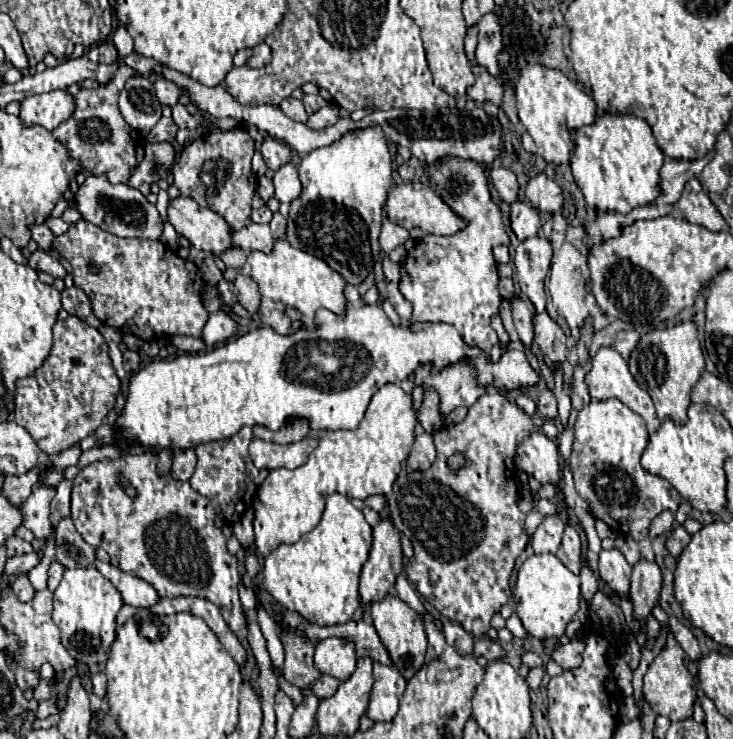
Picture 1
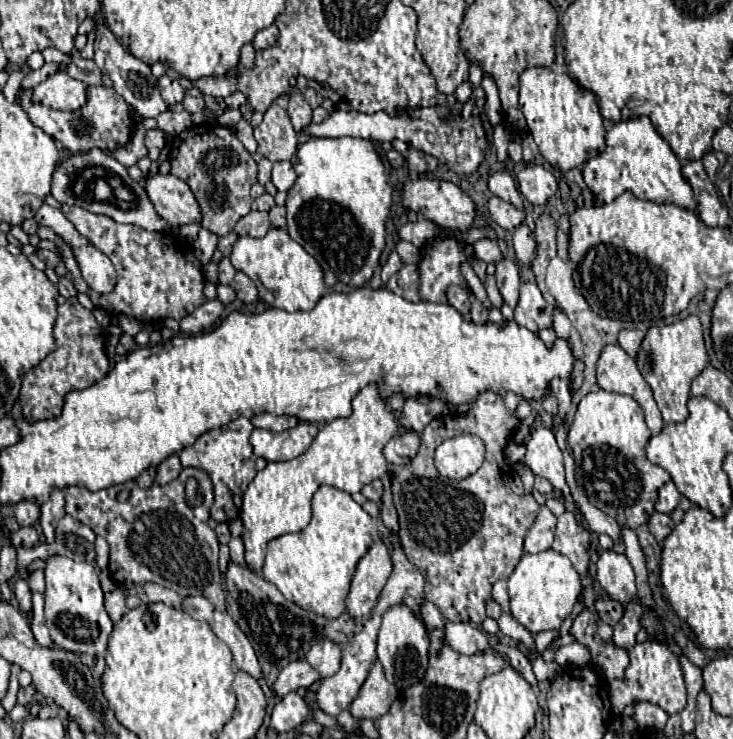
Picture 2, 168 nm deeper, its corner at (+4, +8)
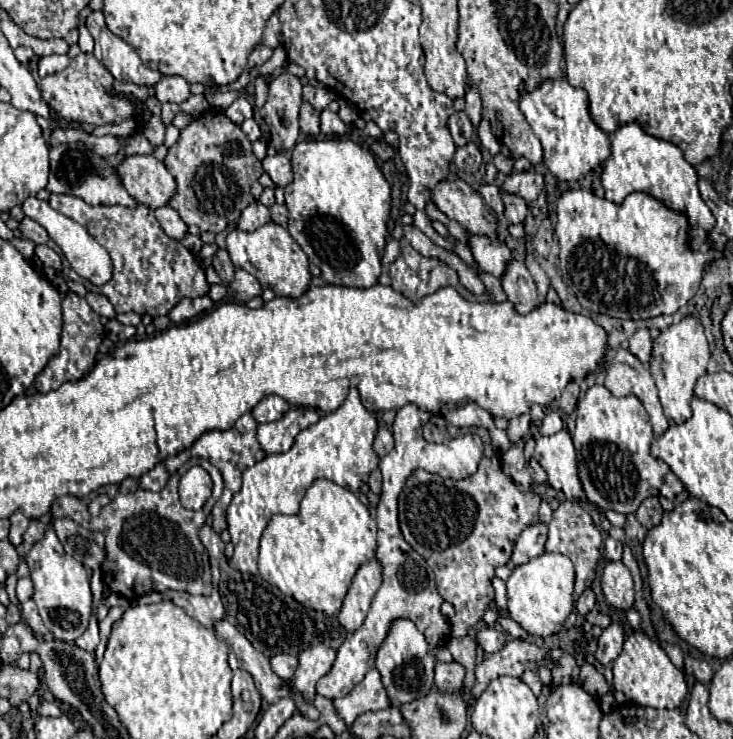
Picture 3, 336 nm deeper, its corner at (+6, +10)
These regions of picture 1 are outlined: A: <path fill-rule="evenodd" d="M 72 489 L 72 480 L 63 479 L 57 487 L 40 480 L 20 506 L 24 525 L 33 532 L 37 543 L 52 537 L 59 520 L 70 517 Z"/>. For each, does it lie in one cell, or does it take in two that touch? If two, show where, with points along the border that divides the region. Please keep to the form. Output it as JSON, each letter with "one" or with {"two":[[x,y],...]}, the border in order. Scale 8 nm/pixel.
{"A":{"two":[[56,487],[49,505],[49,520],[53,527]]}}

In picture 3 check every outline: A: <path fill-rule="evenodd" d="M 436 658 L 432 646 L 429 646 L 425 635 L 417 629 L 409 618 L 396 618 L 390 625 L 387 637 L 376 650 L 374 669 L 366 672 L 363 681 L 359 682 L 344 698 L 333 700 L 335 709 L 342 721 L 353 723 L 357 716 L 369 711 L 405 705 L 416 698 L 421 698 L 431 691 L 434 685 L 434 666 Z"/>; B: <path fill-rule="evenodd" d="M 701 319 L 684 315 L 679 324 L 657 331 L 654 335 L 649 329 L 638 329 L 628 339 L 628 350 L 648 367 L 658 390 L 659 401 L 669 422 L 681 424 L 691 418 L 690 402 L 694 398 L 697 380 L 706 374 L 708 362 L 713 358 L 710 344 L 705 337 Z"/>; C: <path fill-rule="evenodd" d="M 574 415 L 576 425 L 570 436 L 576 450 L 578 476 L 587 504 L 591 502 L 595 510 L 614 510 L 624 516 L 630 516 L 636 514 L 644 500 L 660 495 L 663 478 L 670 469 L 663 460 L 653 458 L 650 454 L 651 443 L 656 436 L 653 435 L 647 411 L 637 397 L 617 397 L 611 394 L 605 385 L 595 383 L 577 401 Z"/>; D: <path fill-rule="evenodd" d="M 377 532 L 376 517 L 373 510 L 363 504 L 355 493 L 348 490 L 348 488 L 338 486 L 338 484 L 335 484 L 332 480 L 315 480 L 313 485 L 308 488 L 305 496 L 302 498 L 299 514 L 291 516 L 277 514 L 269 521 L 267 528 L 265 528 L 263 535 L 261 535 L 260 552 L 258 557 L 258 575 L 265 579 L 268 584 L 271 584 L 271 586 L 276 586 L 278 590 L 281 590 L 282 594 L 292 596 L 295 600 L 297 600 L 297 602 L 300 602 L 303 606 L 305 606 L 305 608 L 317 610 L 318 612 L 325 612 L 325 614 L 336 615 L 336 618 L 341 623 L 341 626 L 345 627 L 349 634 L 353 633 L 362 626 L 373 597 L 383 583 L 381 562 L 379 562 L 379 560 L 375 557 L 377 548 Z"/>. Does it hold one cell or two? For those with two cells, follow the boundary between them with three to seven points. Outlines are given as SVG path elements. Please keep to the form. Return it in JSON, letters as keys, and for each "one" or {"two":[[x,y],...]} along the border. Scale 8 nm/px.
{"A":{"two":[[375,668],[380,675],[380,680],[391,705]]},"B":{"two":[[653,334],[651,337],[652,345],[647,363],[648,366]]},"C":"one","D":{"two":[[374,557],[365,561],[356,570],[348,585],[337,615]]}}

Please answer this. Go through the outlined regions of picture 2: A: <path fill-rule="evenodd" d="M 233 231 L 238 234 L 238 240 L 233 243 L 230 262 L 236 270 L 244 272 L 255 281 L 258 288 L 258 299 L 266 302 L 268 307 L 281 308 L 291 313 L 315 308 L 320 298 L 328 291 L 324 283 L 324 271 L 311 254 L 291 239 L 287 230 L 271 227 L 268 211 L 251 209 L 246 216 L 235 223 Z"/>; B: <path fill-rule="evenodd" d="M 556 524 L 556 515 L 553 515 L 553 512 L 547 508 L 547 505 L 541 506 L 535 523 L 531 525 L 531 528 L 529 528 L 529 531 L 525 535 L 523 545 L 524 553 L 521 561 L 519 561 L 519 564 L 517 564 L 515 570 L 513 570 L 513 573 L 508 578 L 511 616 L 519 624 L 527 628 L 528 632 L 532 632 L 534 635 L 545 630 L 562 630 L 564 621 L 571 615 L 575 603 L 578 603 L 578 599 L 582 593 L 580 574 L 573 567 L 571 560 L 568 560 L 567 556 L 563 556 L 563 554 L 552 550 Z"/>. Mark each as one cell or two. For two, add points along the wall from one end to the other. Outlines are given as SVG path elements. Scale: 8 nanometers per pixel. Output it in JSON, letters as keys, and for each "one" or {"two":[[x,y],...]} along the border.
{"A":{"two":[[272,227],[259,237],[252,237],[250,235],[238,237]]},"B":{"two":[[551,549],[545,549],[537,553],[524,553]]}}

